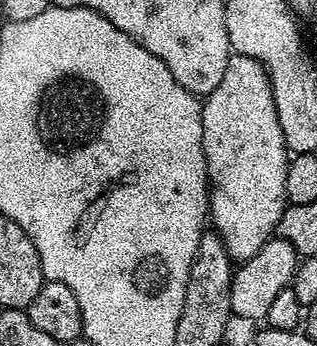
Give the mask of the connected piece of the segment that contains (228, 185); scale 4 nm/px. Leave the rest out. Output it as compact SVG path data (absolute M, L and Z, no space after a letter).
M232 53L221 82L211 94L206 95L202 107L202 150L205 152L209 187L209 222L213 227L214 233L218 234L219 238L225 244L225 248L229 252L231 259L240 264L253 256L257 256L259 249L278 231L279 221L287 211L289 205L287 201L285 178L288 175L288 164L291 156L286 144L284 144L284 133L281 132L281 124L279 119L277 119L276 101L273 98L272 84L269 80L268 72L264 66L260 64L259 61L253 59L253 57Z

